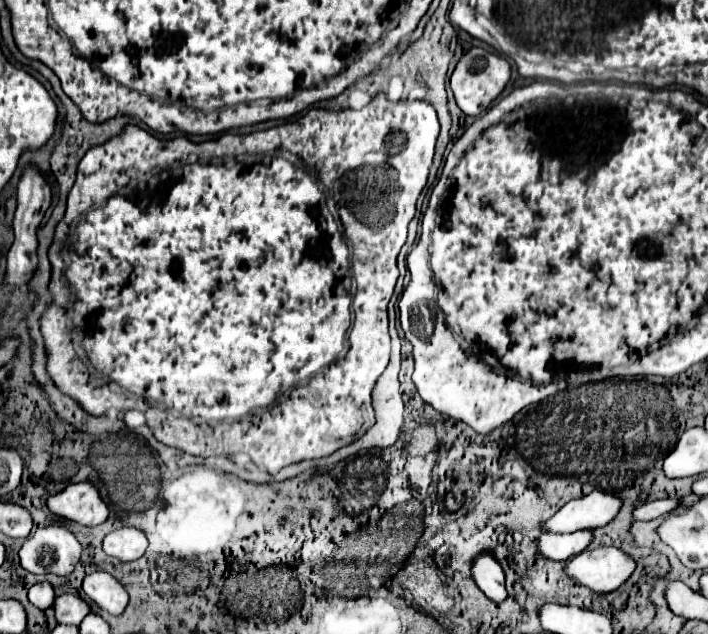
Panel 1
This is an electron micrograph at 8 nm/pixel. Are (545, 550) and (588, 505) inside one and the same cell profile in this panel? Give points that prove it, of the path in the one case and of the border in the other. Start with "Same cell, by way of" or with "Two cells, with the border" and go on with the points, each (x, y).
Two cells, with the border (542, 533), (559, 535), (572, 534), (573, 532), (578, 532), (579, 530), (591, 531)

